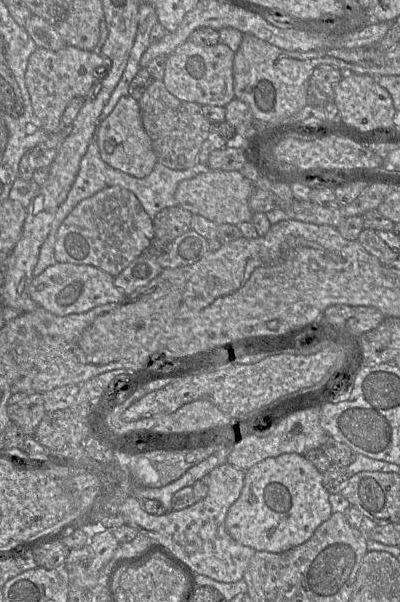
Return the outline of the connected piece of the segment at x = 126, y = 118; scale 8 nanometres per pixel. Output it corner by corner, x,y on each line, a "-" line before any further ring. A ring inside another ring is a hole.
130,95
122,96
112,112
100,122
96,138
101,159
112,168
135,178
148,176
157,164
152,141
143,126
139,102

